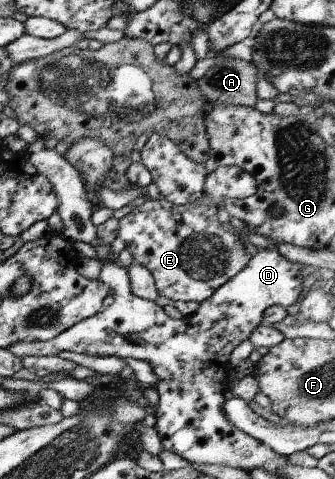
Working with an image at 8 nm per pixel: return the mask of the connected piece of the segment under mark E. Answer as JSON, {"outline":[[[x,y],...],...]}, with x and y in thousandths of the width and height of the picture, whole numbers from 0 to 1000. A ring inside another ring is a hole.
{"outline":[[[651,344],[630,355],[606,380],[606,405],[579,422],[552,428],[522,428],[478,411],[457,420],[448,413],[418,430],[400,432],[385,445],[352,455],[346,497],[370,505],[370,518],[394,530],[400,547],[430,555],[454,574],[469,618],[501,626],[573,626],[603,630],[701,572],[737,553],[749,532],[734,524],[731,509],[687,482],[663,480],[645,457],[651,426],[669,415],[725,415],[764,401],[770,378],[758,365],[722,355],[710,344]]]}

